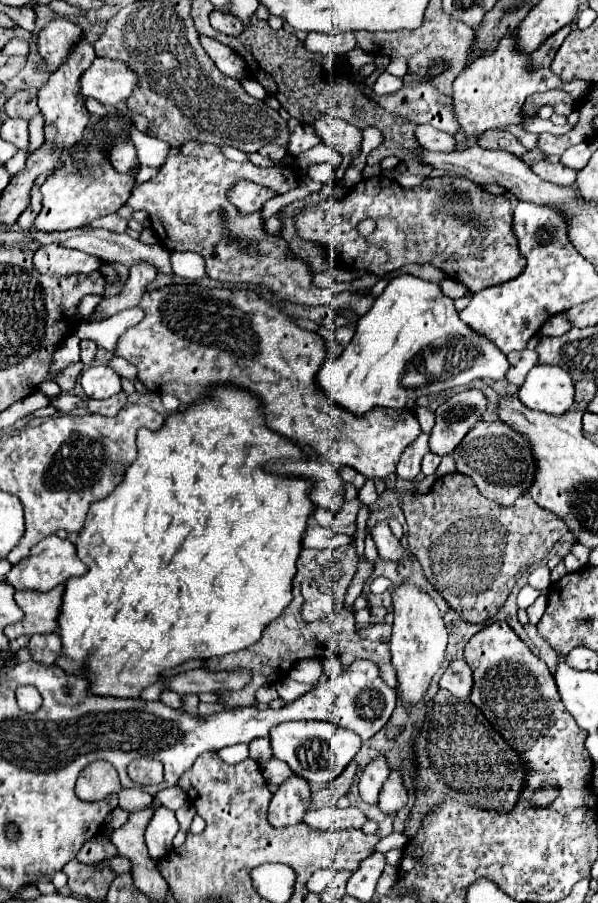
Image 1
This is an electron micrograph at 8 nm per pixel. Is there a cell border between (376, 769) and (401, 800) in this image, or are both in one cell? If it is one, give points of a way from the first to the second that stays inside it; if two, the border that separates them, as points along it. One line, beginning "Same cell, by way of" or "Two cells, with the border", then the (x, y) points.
Two cells, with the border (377, 805), (378, 795), (381, 791), (382, 783), (385, 783), (385, 780), (387, 779), (387, 776), (389, 775), (390, 771)

